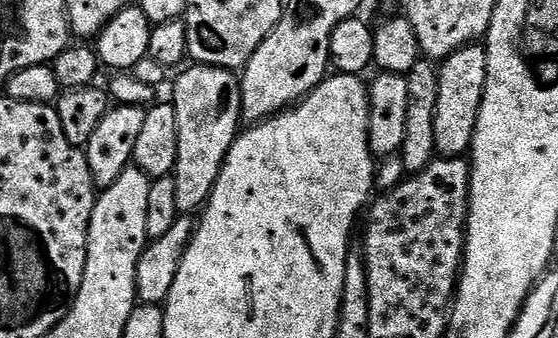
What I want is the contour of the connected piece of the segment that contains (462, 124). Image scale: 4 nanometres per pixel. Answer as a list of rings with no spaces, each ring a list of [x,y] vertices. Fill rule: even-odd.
[[[484,44],[464,45],[440,62],[439,103],[435,103],[435,147],[441,157],[465,157],[472,150],[479,111],[487,83],[487,55]]]

